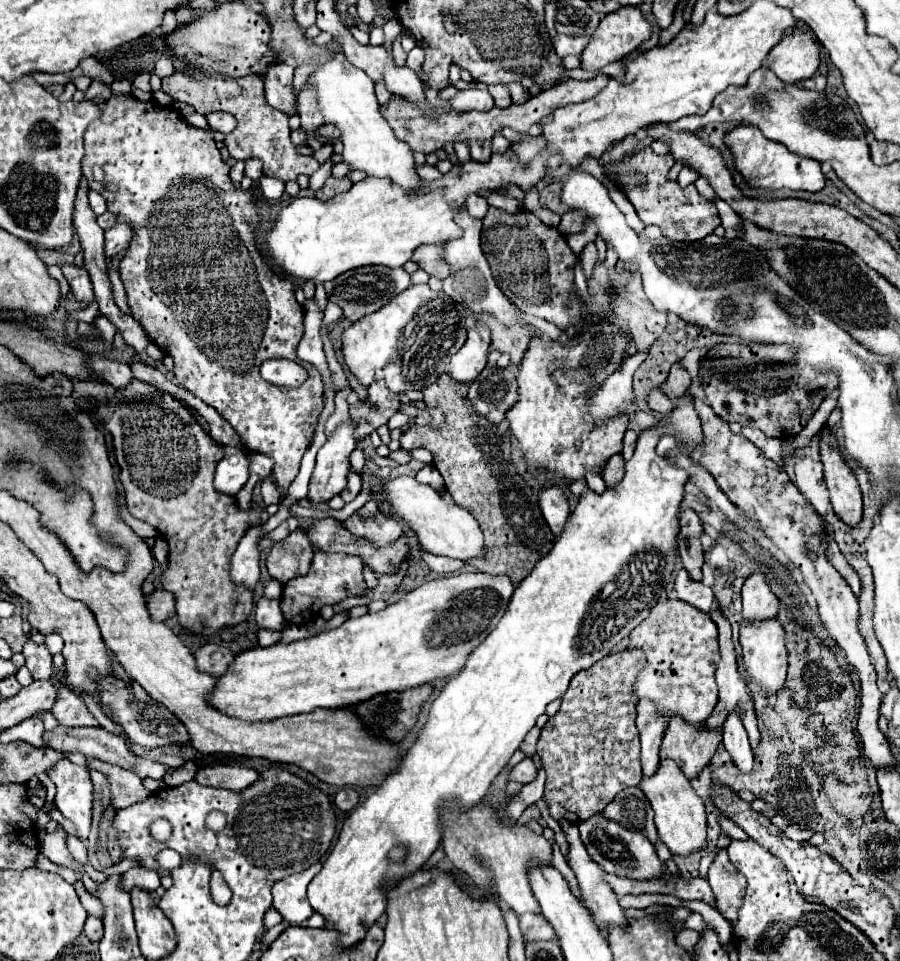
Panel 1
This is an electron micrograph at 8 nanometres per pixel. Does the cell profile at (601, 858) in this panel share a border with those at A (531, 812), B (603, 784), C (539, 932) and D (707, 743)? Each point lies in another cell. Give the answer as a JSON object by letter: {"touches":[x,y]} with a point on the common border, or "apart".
{"A":"apart","B":{"touches":[588,818]},"C":"apart","D":"apart"}

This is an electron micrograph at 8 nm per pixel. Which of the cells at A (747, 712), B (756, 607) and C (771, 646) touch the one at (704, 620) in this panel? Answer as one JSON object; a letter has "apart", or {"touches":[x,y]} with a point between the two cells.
{"A":{"touches":[718,661]},"B":"apart","C":"apart"}

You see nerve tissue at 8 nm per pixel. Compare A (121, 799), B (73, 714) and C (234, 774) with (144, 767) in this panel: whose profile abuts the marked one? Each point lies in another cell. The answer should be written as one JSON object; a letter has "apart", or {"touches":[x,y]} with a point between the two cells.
{"A":{"touches":[117,766]},"B":{"touches":[78,726]},"C":"apart"}

